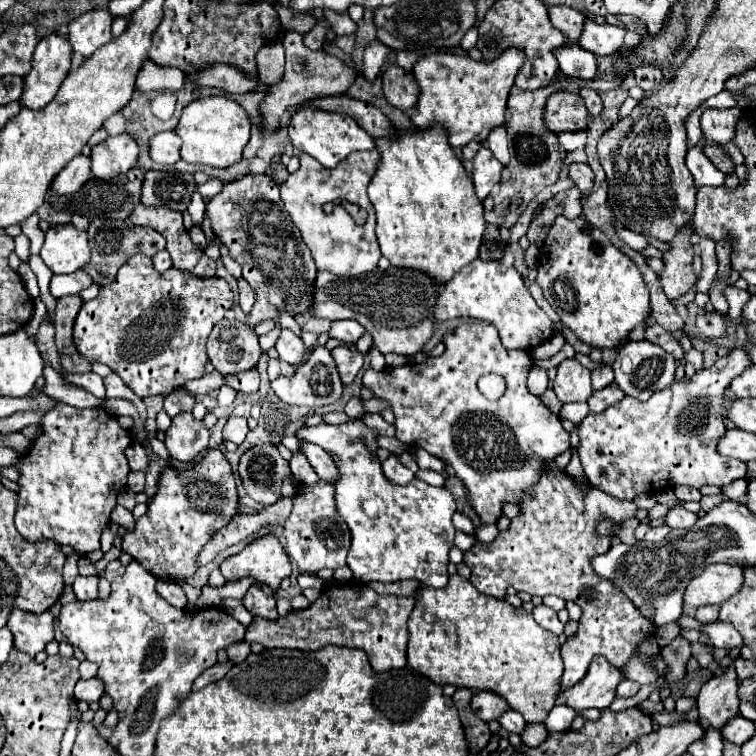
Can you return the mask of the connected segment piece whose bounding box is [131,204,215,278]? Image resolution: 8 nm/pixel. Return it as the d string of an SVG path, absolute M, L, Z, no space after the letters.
M135 206L131 222L137 226L151 226L167 240L167 252L171 254L173 268L191 272L201 278L215 276L215 262L205 256L189 238L179 212L167 206Z

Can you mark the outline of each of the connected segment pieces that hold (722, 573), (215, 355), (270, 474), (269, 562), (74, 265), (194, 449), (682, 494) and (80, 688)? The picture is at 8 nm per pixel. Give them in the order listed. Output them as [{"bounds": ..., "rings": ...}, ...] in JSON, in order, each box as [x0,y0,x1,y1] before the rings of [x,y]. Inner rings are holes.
[{"bounds":[685,564,743,608],"rings":[[[711,564],[705,568],[705,572],[697,578],[693,578],[685,590],[685,604],[699,608],[705,604],[721,604],[731,594],[737,594],[743,586],[743,568],[741,566],[731,566],[731,564]]]},{"bounds":[207,318,261,376],"rings":[[[223,318],[207,340],[207,356],[217,372],[231,376],[257,366],[261,348],[249,324]]]},{"bounds":[239,444,291,506],"rings":[[[259,444],[259,446],[253,446],[251,450],[247,450],[243,456],[241,456],[241,462],[239,462],[239,476],[243,480],[243,486],[247,490],[247,494],[261,506],[271,506],[275,504],[279,498],[281,498],[281,484],[285,478],[291,478],[291,468],[289,468],[289,462],[281,458],[277,446],[273,444]]]},{"bounds":[221,534,291,590],"rings":[[[267,534],[253,540],[239,554],[227,558],[221,564],[221,574],[229,582],[253,576],[257,582],[277,590],[279,582],[291,576],[291,562],[279,538]]]},{"bounds":[41,224,89,274],"rings":[[[73,224],[51,226],[45,234],[41,258],[53,274],[69,274],[89,262],[87,232],[77,230]]]},{"bounds":[157,410,209,462],"rings":[[[163,410],[157,418],[157,430],[159,432],[167,430],[165,446],[175,460],[189,462],[207,450],[209,430],[203,426],[201,420],[195,420],[191,412],[177,414],[171,422],[169,414]],[[169,424],[171,424],[171,428],[169,428]]]},{"bounds":[675,486,701,502],"rings":[[[677,486],[675,488],[675,494],[677,494],[677,498],[681,498],[681,502],[687,502],[687,500],[699,502],[701,500],[699,490],[697,488],[689,488],[689,486]]]},{"bounds":[75,678,103,702],"rings":[[[89,678],[89,680],[79,680],[75,684],[75,698],[85,700],[85,702],[99,702],[103,696],[103,682],[99,678]]]}]

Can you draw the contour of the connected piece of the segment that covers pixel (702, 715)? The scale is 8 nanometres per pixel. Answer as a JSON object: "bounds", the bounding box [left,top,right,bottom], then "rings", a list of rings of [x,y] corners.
{"bounds":[697,666,739,730],"rings":[[[729,666],[721,676],[713,676],[703,684],[697,704],[699,704],[699,722],[707,728],[721,730],[731,718],[739,714],[739,698],[737,698],[737,674],[735,668]]]}

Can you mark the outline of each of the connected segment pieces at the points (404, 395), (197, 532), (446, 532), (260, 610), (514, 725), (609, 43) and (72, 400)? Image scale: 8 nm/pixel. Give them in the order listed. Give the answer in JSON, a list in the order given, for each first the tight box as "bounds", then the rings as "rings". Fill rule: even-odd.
[{"bounds":[363,324,569,524],"rings":[[[461,324],[443,336],[445,352],[439,358],[429,358],[421,364],[405,364],[399,368],[385,368],[383,372],[367,370],[363,386],[373,392],[375,398],[385,400],[395,414],[395,436],[409,448],[423,448],[429,454],[441,458],[453,466],[455,476],[467,488],[469,506],[475,510],[483,524],[495,524],[503,514],[503,504],[521,504],[525,490],[533,488],[535,482],[547,472],[555,472],[555,456],[569,450],[569,432],[561,426],[561,420],[547,410],[541,398],[527,390],[527,372],[533,366],[531,352],[507,350],[499,342],[499,334],[491,324]],[[483,374],[499,374],[507,380],[507,392],[497,400],[489,402],[477,388],[477,380]]]},{"bounds":[123,450,239,582],"rings":[[[207,450],[195,468],[189,468],[187,472],[167,468],[161,474],[157,494],[151,498],[147,514],[137,520],[131,534],[123,536],[123,552],[141,562],[155,578],[187,582],[197,572],[199,550],[217,530],[231,522],[237,512],[237,502],[239,496],[231,464],[219,450]]]},{"bounds":[297,420,455,588],"rings":[[[361,420],[347,422],[347,424],[319,424],[319,426],[303,426],[297,430],[297,438],[301,442],[313,442],[321,446],[325,452],[331,454],[339,468],[339,480],[335,482],[335,502],[341,518],[347,522],[353,540],[347,556],[347,566],[353,570],[353,576],[357,582],[397,582],[397,580],[419,580],[425,586],[431,588],[441,588],[447,586],[449,574],[447,574],[447,564],[449,564],[449,550],[453,548],[453,536],[455,536],[455,526],[451,522],[451,516],[455,514],[455,500],[451,492],[441,486],[429,486],[421,480],[411,480],[407,486],[397,486],[391,484],[381,470],[381,462],[375,458],[375,438],[377,432],[369,430]]]},{"bounds":[241,585,279,620],"rings":[[[252,585],[241,602],[253,616],[261,616],[261,618],[267,618],[267,620],[273,620],[273,618],[279,616],[277,606],[275,606],[275,598],[267,596],[259,586]]]},{"bounds":[499,710,527,734],"rings":[[[507,710],[507,712],[499,718],[499,724],[501,724],[501,728],[503,728],[503,730],[507,730],[507,732],[521,734],[527,722],[523,720],[523,716],[521,716],[519,712],[515,712],[515,710]]]},{"bounds":[579,20,623,56],"rings":[[[587,20],[579,44],[597,56],[611,56],[623,46],[623,38],[623,28],[611,24],[595,24],[593,20]]]},{"bounds":[43,364,103,408],"rings":[[[45,364],[43,370],[43,378],[45,378],[45,386],[43,386],[43,394],[55,402],[65,402],[77,408],[97,408],[103,406],[103,400],[95,398],[91,392],[69,384],[59,372],[55,372],[49,364]]]}]

